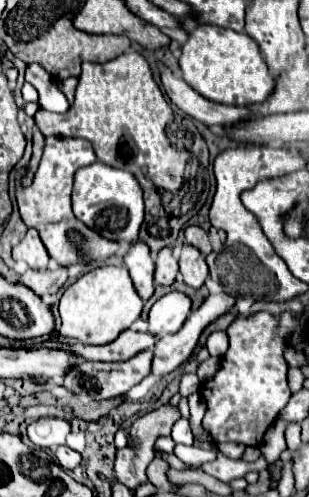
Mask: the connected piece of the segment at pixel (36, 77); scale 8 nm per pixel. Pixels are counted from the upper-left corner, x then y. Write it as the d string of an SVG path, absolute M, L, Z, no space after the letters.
M30 64L26 68L26 82L30 82L38 90L40 108L44 108L48 112L66 112L70 108L66 96L60 92L56 80L42 66Z

